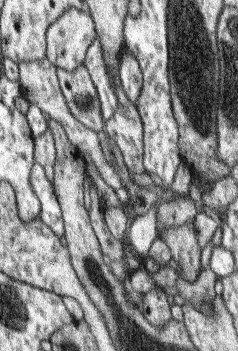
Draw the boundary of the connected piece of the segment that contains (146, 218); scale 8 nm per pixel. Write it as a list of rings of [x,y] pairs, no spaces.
[[[162,200],[155,202],[153,206],[143,215],[132,216],[125,238],[127,239],[134,254],[146,265],[149,263],[148,252],[154,239],[159,238],[155,205],[163,203]]]

